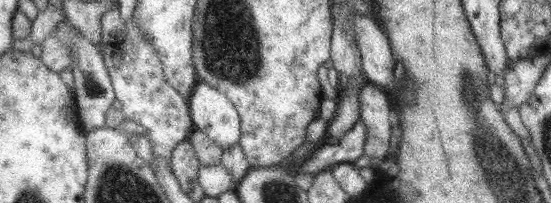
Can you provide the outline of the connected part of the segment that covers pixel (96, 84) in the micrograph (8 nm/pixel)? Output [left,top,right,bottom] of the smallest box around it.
[52,18,115,134]

